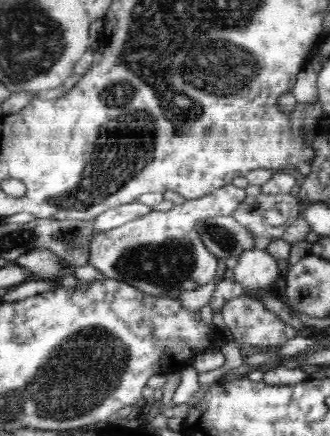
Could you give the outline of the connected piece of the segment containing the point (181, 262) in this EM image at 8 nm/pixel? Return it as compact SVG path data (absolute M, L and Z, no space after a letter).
M231 183L216 190L202 198L186 200L182 205L176 205L168 211L152 210L147 215L128 221L119 227L98 232L90 246L88 264L105 277L134 286L144 294L170 297L174 298L174 301L178 301L182 291L192 291L210 283L214 280L218 269L218 257L205 246L196 227L206 218L231 216L238 204L247 198L244 188Z

